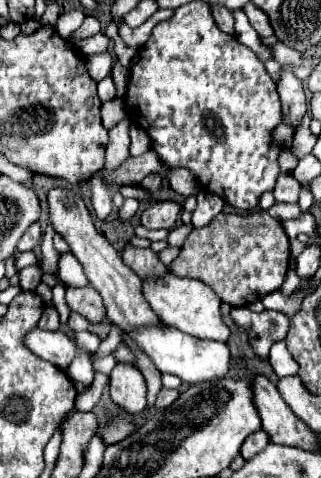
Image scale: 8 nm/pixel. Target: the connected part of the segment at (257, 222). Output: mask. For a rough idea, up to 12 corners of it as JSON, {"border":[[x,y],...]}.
{"border":[[268,212],[192,228],[170,272],[230,306],[278,290],[288,236]]}

